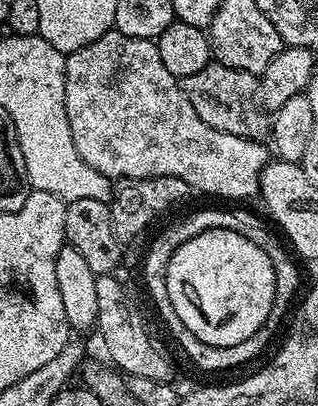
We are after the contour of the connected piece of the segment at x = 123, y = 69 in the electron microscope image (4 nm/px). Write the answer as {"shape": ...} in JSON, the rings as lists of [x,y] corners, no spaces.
{"shape":[[[112,28],[100,36],[100,40],[92,40],[92,44],[67,54],[64,105],[76,152],[106,178],[179,178],[190,185],[191,191],[215,194],[218,198],[250,198],[258,194],[258,181],[268,161],[267,147],[208,128],[208,124],[196,116],[196,108],[188,104],[179,79],[164,68],[157,41],[124,36]]]}

